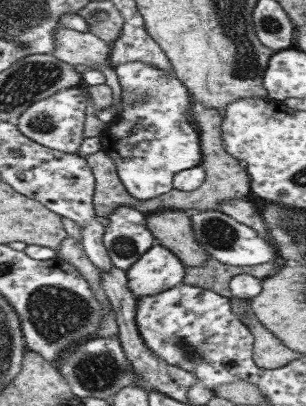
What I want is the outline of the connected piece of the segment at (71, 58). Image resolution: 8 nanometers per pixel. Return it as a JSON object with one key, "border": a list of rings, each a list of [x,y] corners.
{"border":[[[64,26],[54,30],[54,57],[70,65],[109,63],[112,42],[96,37],[92,32],[76,31]]]}

